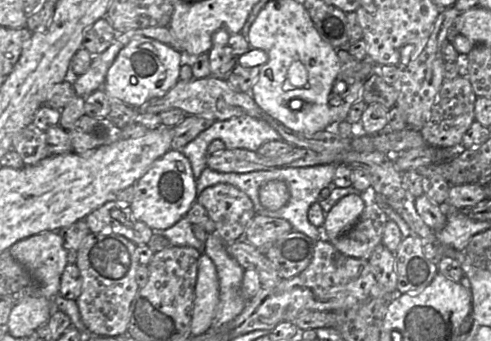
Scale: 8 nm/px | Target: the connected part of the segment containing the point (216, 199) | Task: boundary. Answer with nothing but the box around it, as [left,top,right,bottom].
[197,184,256,244]

